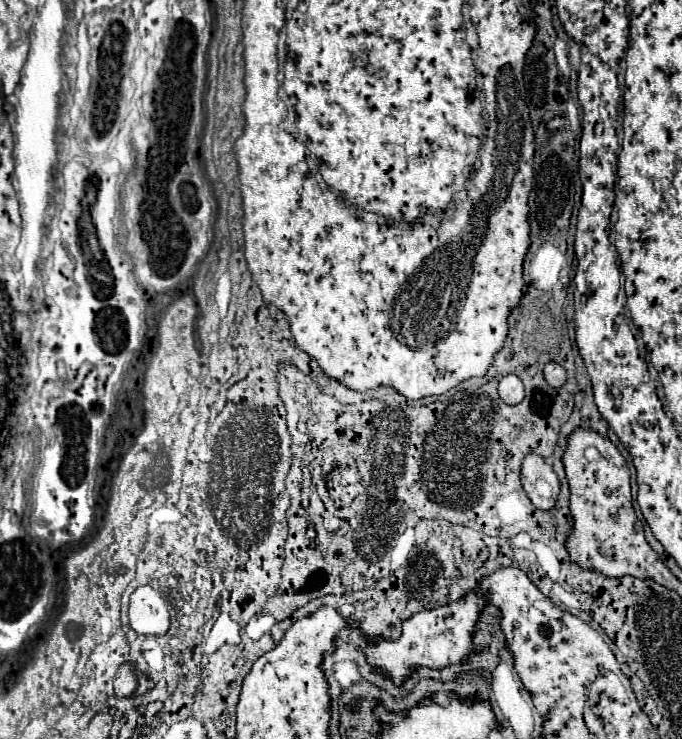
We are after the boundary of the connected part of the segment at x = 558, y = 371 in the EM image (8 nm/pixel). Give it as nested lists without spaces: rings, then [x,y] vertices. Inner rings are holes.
[[[547,363],[545,369],[543,369],[543,373],[545,373],[545,381],[551,387],[561,387],[565,383],[565,379],[567,379],[565,369],[561,365],[557,365],[557,363]]]

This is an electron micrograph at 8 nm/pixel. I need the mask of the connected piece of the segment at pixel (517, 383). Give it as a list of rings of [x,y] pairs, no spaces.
[[[507,375],[499,381],[499,397],[507,405],[517,405],[523,401],[523,383],[517,375]]]

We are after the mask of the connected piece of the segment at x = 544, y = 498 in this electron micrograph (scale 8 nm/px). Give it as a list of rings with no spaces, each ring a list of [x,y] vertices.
[[[529,453],[521,465],[521,483],[537,509],[553,509],[559,495],[559,479],[553,467],[537,453]]]

